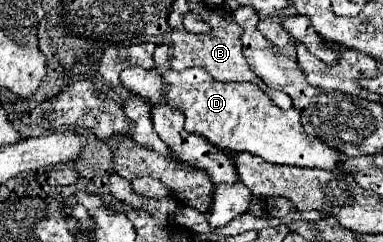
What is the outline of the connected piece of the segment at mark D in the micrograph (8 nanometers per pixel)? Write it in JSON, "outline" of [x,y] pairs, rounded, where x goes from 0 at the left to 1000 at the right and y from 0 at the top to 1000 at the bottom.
{"outline":[[[530,281],[452,289],[426,306],[436,331],[431,421],[446,446],[473,446],[483,471],[483,529],[499,554],[540,570],[556,603],[593,628],[650,628],[713,678],[880,702],[890,636],[859,612],[822,562],[807,562],[781,496],[770,446],[734,455],[692,380],[655,339],[567,339]]]}

